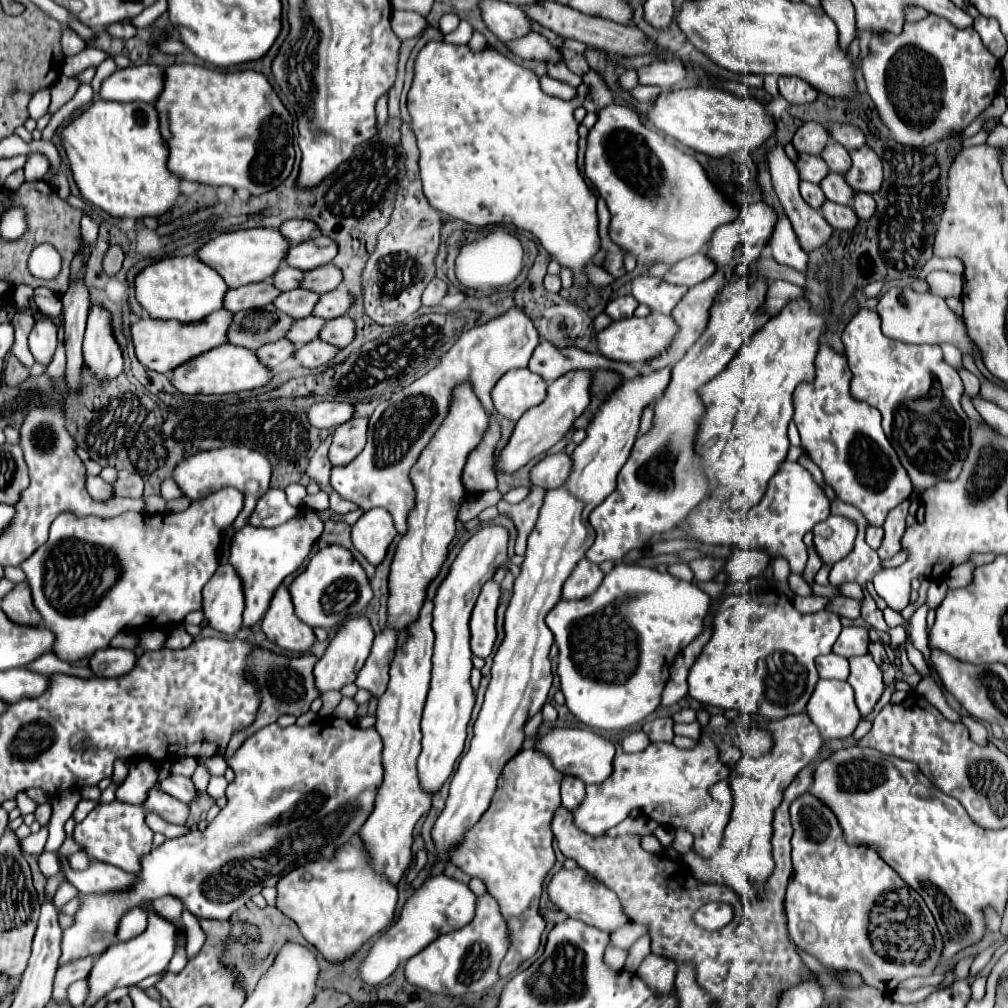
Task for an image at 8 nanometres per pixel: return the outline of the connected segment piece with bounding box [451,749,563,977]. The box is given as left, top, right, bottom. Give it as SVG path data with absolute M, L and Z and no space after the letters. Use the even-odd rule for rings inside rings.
M521 749L503 767L489 811L485 811L481 821L469 829L461 847L451 853L451 863L467 875L483 879L489 895L497 899L501 913L509 917L513 941L501 963L501 977L515 973L523 961L535 955L541 943L545 921L539 915L539 897L543 893L543 881L555 865L551 821L561 805L561 779L561 773L549 765L547 757L541 757L533 749Z

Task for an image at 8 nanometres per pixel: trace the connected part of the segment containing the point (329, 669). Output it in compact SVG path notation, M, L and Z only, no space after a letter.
M357 617L357 619L349 619L339 631L337 635L331 639L325 655L317 661L315 665L315 687L317 691L323 695L325 691L339 691L343 685L353 683L357 679L357 673L361 671L371 645L373 645L373 629L369 625L369 621L365 617Z

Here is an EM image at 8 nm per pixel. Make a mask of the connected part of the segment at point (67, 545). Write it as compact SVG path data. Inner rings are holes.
M225 487L201 501L193 501L183 513L137 513L127 511L117 517L97 517L61 513L53 525L47 543L43 543L21 569L33 593L45 627L57 633L55 655L63 661L83 659L97 649L109 647L111 639L125 629L169 629L179 625L187 613L201 609L201 589L219 567L219 545L223 531L243 509L245 495L239 489Z

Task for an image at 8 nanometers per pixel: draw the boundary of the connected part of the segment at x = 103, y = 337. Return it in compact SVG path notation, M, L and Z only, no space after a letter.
M93 305L87 319L83 357L97 377L117 377L123 371L123 351L113 333L113 315L103 305Z

